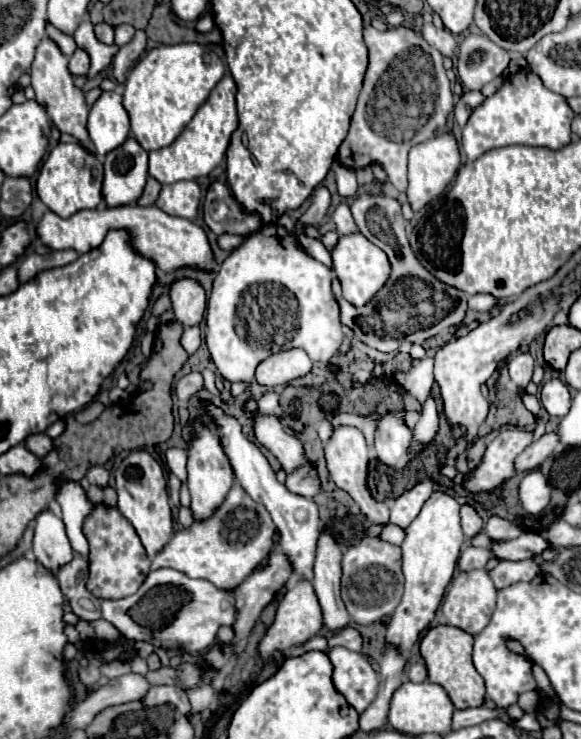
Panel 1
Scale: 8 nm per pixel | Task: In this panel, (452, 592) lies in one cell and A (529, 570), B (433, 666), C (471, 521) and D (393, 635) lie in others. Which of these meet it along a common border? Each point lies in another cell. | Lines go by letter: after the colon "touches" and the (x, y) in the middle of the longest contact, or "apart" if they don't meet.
A: touches (492, 580)
B: touches (458, 628)
C: apart
D: touches (443, 595)

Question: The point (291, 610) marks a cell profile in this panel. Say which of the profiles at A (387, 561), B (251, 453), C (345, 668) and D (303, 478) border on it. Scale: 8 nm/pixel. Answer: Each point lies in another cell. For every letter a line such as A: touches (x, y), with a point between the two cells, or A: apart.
A: apart
B: touches (304, 578)
C: apart
D: apart

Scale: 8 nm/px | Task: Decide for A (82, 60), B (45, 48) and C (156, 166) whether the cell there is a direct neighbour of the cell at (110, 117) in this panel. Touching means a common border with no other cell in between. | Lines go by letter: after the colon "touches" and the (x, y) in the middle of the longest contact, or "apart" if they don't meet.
A: apart
B: touches (88, 132)
C: apart

